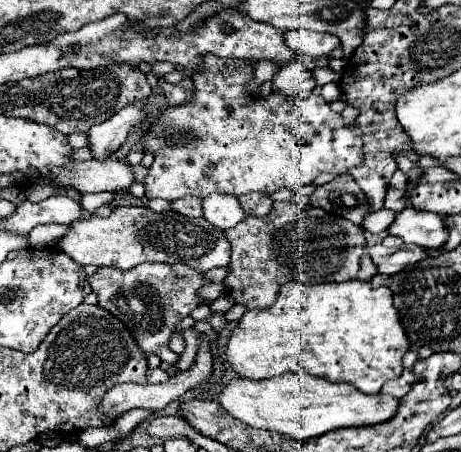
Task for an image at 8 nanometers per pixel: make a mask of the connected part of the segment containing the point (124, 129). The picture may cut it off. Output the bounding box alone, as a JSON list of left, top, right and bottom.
[89,103,147,159]

